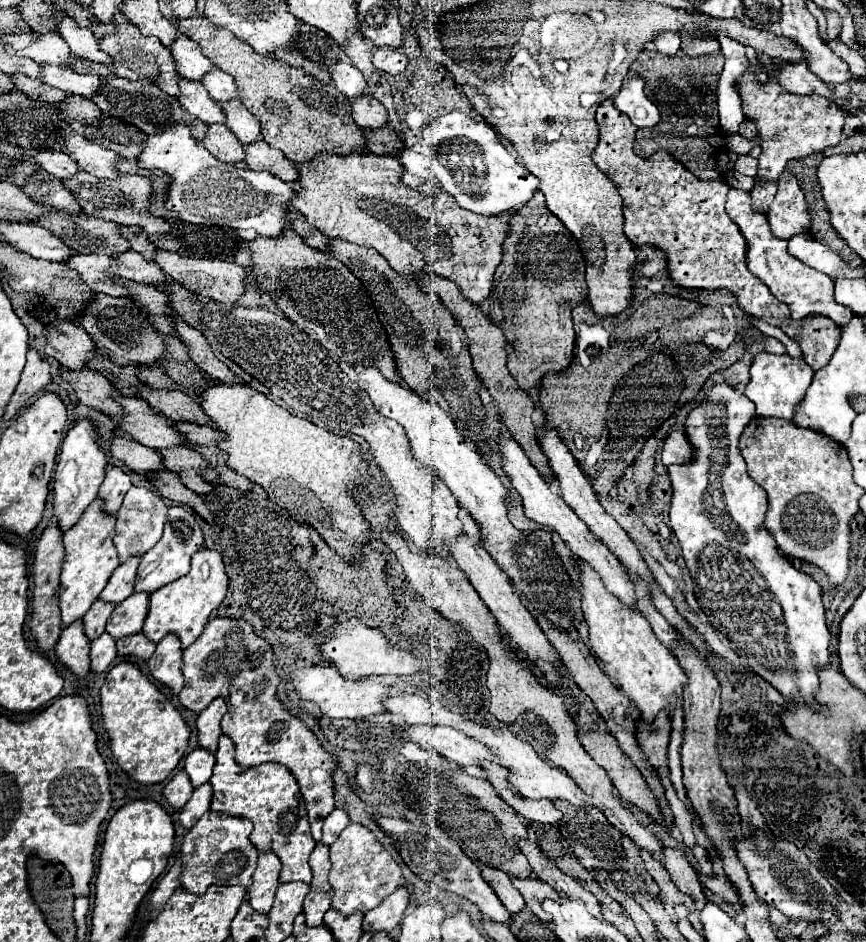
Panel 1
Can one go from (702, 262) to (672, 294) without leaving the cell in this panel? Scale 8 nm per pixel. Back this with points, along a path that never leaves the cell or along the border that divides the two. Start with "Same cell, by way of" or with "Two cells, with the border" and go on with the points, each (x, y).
Two cells, with the border (665, 264), (670, 277), (676, 282), (676, 285), (681, 285), (688, 289), (725, 289), (733, 294), (738, 305)

